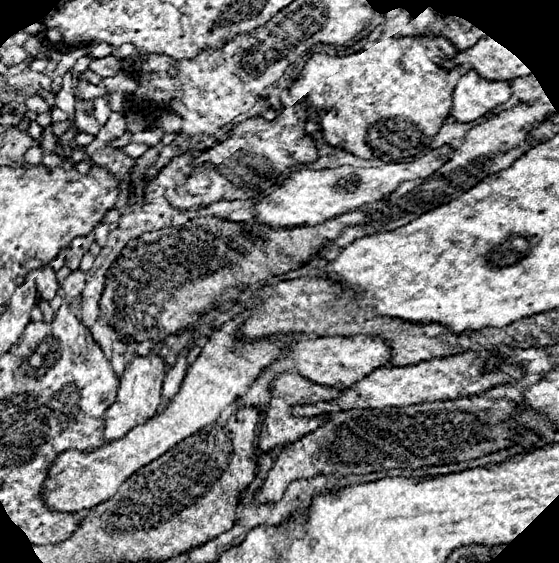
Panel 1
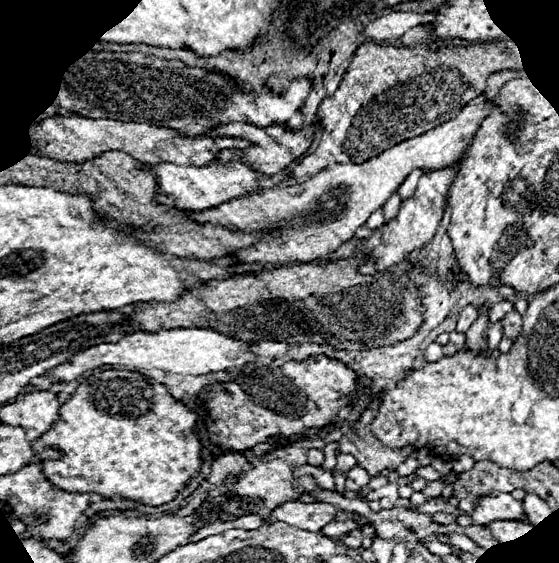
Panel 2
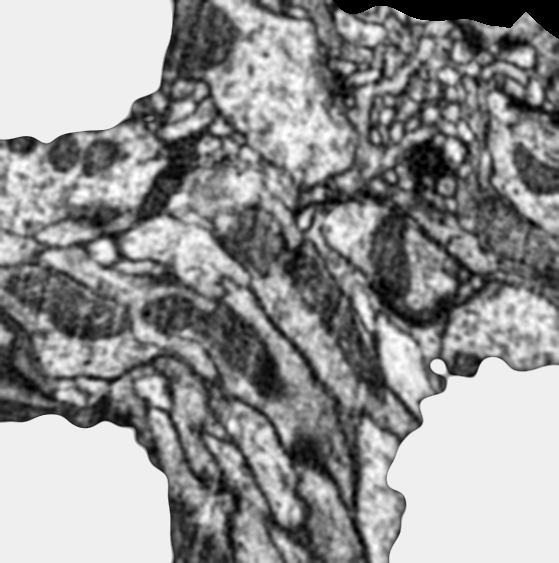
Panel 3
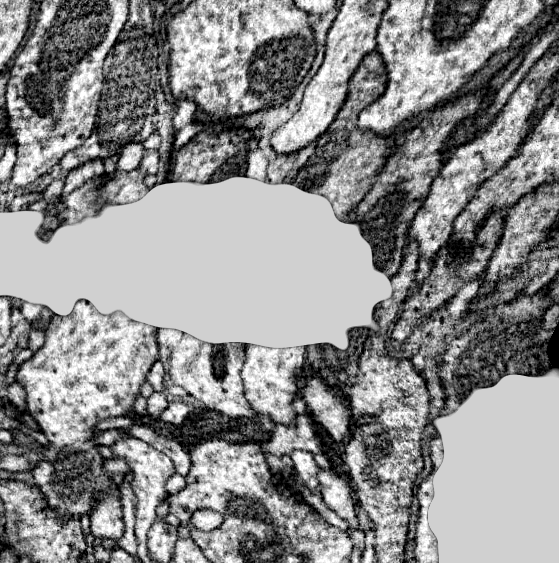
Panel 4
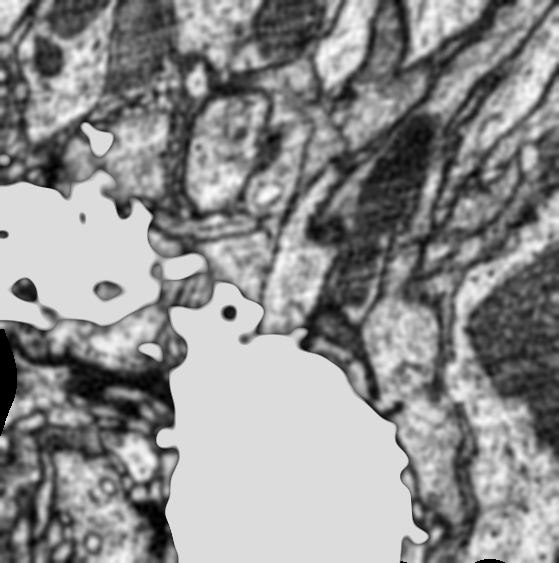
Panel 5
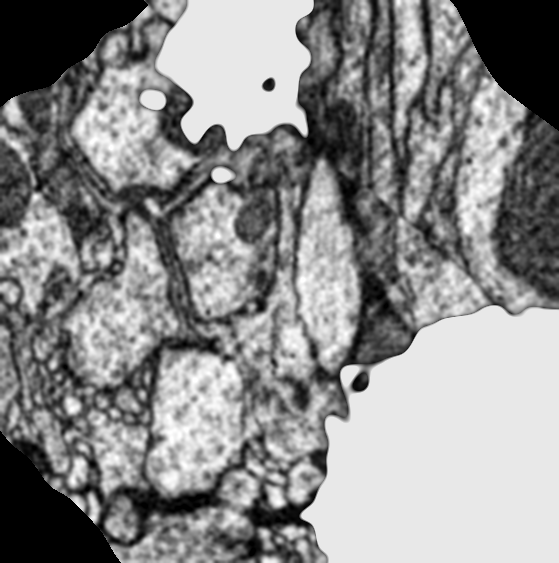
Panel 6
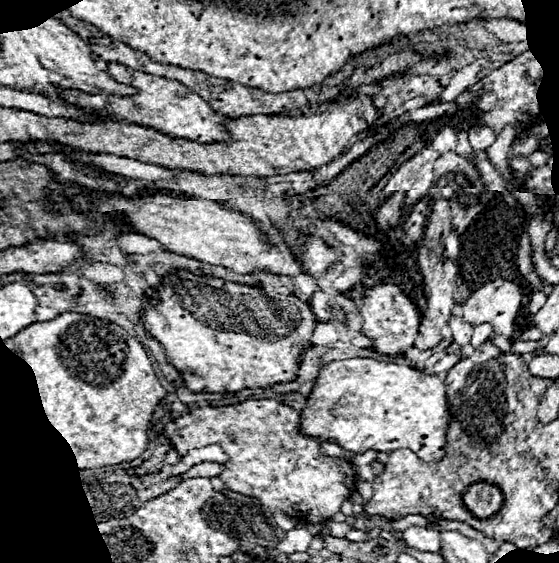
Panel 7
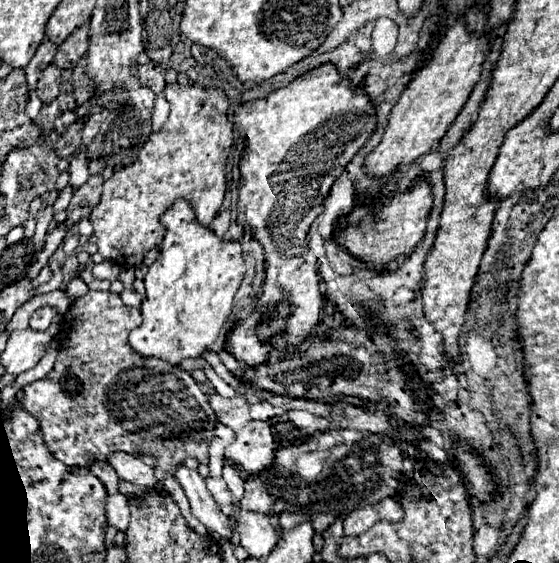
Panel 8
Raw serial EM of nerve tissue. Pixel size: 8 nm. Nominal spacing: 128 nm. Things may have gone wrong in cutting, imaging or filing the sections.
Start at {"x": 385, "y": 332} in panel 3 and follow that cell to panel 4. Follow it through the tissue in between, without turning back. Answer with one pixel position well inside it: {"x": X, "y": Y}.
{"x": 353, "y": 35}

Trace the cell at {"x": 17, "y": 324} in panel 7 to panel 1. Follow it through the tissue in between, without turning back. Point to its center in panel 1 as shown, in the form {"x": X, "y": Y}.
{"x": 472, "y": 98}

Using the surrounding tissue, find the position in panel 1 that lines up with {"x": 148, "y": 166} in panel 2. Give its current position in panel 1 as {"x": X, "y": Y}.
{"x": 423, "y": 365}

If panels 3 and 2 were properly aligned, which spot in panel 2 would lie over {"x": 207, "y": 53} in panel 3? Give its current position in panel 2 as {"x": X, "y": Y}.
{"x": 541, "y": 362}

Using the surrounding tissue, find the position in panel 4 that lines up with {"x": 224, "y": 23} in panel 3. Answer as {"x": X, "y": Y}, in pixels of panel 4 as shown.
{"x": 48, "y": 450}

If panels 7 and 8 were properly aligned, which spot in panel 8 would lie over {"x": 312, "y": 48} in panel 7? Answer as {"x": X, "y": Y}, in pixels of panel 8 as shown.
{"x": 529, "y": 338}

